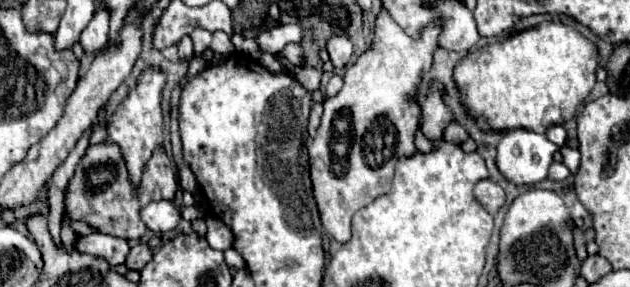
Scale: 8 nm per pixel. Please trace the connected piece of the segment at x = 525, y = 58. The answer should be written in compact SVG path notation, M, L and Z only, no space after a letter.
M543 22L535 28L517 32L503 42L487 44L479 50L469 52L455 66L453 80L461 94L463 106L467 106L471 118L483 132L507 132L515 128L545 132L551 124L565 124L567 120L571 120L577 108L585 102L595 84L597 56L597 46L571 26Z

